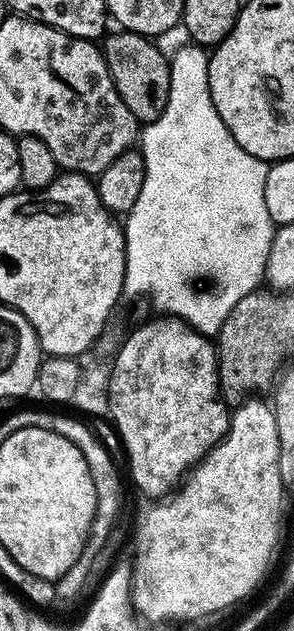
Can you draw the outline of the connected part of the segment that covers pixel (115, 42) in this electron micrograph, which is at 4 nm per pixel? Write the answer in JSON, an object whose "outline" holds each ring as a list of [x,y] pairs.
{"outline":[[[126,30],[113,32],[102,41],[101,51],[107,60],[107,69],[115,83],[117,94],[121,102],[125,102],[129,114],[133,114],[133,118],[140,125],[157,122],[157,118],[165,114],[165,102],[169,102],[171,65],[168,57],[163,57],[163,52],[155,45],[158,43],[154,39]]]}

